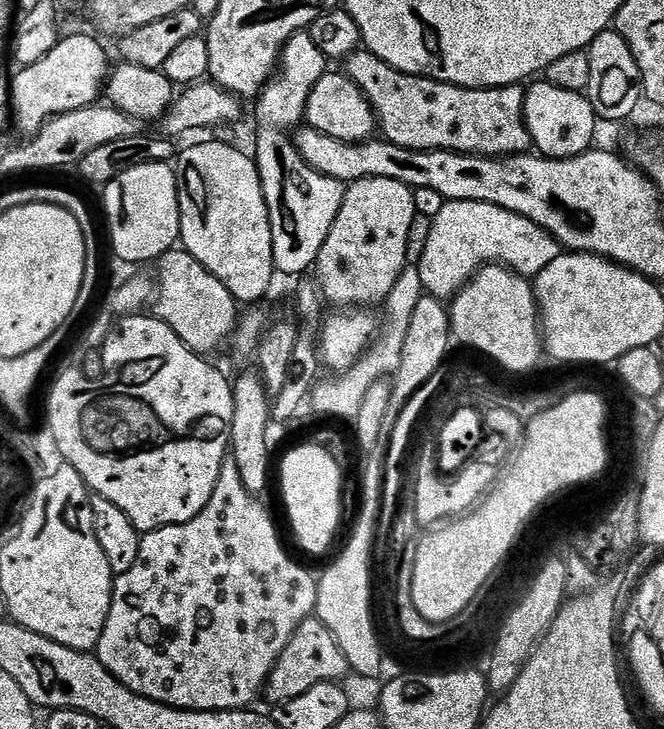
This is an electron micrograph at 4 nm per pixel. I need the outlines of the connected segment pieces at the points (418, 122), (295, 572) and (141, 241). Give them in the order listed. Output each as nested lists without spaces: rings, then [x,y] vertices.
[[[357,50],[347,57],[346,75],[351,78],[357,86],[362,90],[362,94],[370,102],[372,111],[375,112],[378,121],[379,131],[382,133],[383,139],[388,140],[391,144],[398,146],[406,146],[410,150],[422,150],[423,152],[433,152],[434,149],[440,148],[444,152],[469,152],[471,156],[519,156],[527,153],[533,147],[530,138],[530,130],[524,121],[524,93],[525,89],[520,84],[511,84],[510,86],[502,86],[501,88],[463,88],[462,86],[454,86],[446,82],[438,82],[431,80],[425,76],[411,76],[402,70],[398,70],[394,66],[390,66],[386,62],[382,62],[382,58],[378,58],[372,52],[367,50]]]
[[[225,459],[218,482],[214,486],[214,494],[210,502],[197,516],[185,524],[175,524],[159,528],[153,532],[145,532],[140,538],[138,562],[126,570],[126,574],[115,577],[112,585],[112,605],[110,614],[106,618],[106,626],[102,630],[102,638],[96,645],[94,652],[99,660],[118,678],[135,696],[145,696],[167,708],[178,708],[185,712],[235,712],[247,709],[256,700],[256,695],[265,691],[268,675],[272,672],[276,660],[286,650],[290,638],[302,626],[304,620],[309,619],[316,610],[317,577],[311,576],[300,564],[295,564],[288,557],[280,536],[276,533],[276,524],[272,516],[260,505],[261,501],[246,490],[242,482],[242,474],[238,474],[236,461]]]
[[[169,163],[131,167],[105,185],[103,192],[112,248],[122,261],[153,263],[177,245],[180,237],[179,177]]]

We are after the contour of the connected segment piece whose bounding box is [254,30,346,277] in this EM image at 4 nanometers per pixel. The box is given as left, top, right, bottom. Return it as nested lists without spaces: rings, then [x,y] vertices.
[[[305,30],[302,32],[295,32],[294,35],[292,37],[290,37],[289,40],[286,42],[284,51],[281,52],[281,54],[280,54],[280,62],[278,65],[278,71],[275,73],[275,75],[273,75],[272,79],[269,80],[267,84],[265,84],[263,92],[260,93],[258,99],[255,101],[255,104],[256,103],[257,104],[256,104],[256,152],[254,151],[254,159],[256,161],[256,169],[260,171],[260,181],[262,182],[262,186],[264,187],[264,197],[266,198],[266,206],[268,207],[268,213],[270,214],[270,226],[272,227],[272,263],[273,263],[275,271],[277,273],[285,272],[285,274],[288,276],[296,276],[297,275],[296,277],[299,277],[301,274],[304,274],[304,273],[299,274],[299,272],[304,272],[307,270],[307,268],[309,271],[309,269],[311,269],[313,267],[313,265],[315,265],[316,259],[318,258],[318,254],[320,253],[320,251],[322,250],[322,246],[326,242],[326,234],[330,234],[330,226],[334,226],[334,218],[338,218],[338,210],[340,209],[340,207],[342,206],[342,202],[344,201],[344,189],[346,187],[345,181],[335,180],[334,178],[330,178],[326,174],[322,174],[318,170],[314,170],[314,166],[310,166],[306,162],[306,158],[302,158],[302,154],[296,148],[295,139],[293,139],[293,137],[290,135],[290,133],[293,130],[301,127],[302,121],[305,119],[306,113],[308,111],[308,99],[310,98],[310,90],[314,90],[314,86],[318,86],[318,78],[322,78],[324,76],[324,73],[329,71],[329,68],[330,68],[330,61],[329,61],[328,57],[326,57],[322,54],[322,50],[318,50],[318,45],[314,42],[314,38],[312,37],[311,31]]]

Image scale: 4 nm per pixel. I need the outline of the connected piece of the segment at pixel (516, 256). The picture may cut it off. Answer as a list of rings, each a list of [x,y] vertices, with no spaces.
[[[449,200],[434,217],[433,224],[436,225],[424,240],[418,267],[425,293],[442,301],[455,297],[481,268],[489,264],[511,268],[525,278],[535,278],[562,253],[560,244],[549,232],[542,230],[542,226],[486,202]]]

